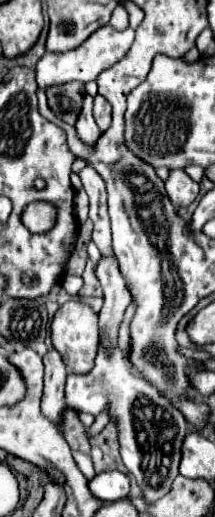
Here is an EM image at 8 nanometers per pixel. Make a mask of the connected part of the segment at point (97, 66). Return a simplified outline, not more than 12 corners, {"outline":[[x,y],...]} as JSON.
{"outline":[[95,30],[77,50],[45,52],[37,84],[89,82],[117,64],[135,30]]}

